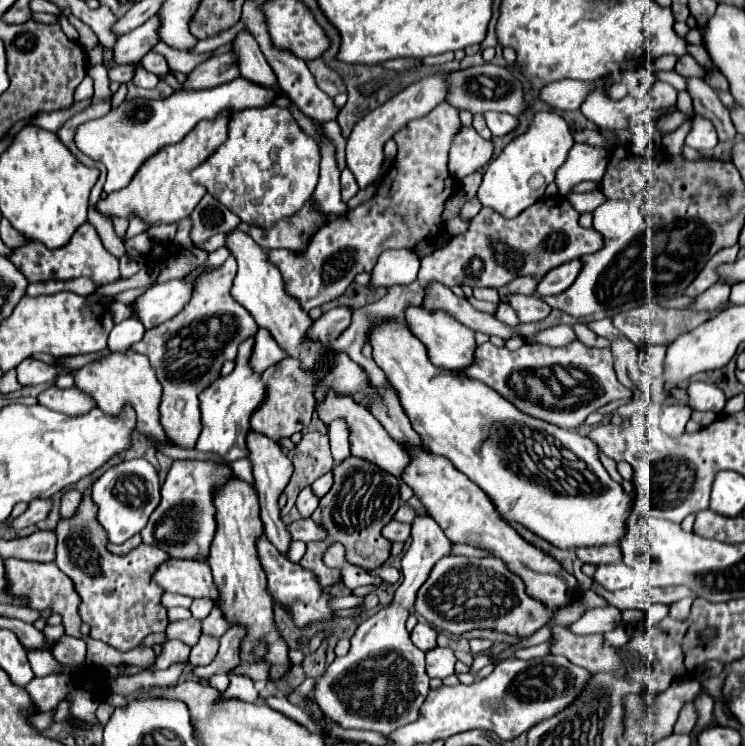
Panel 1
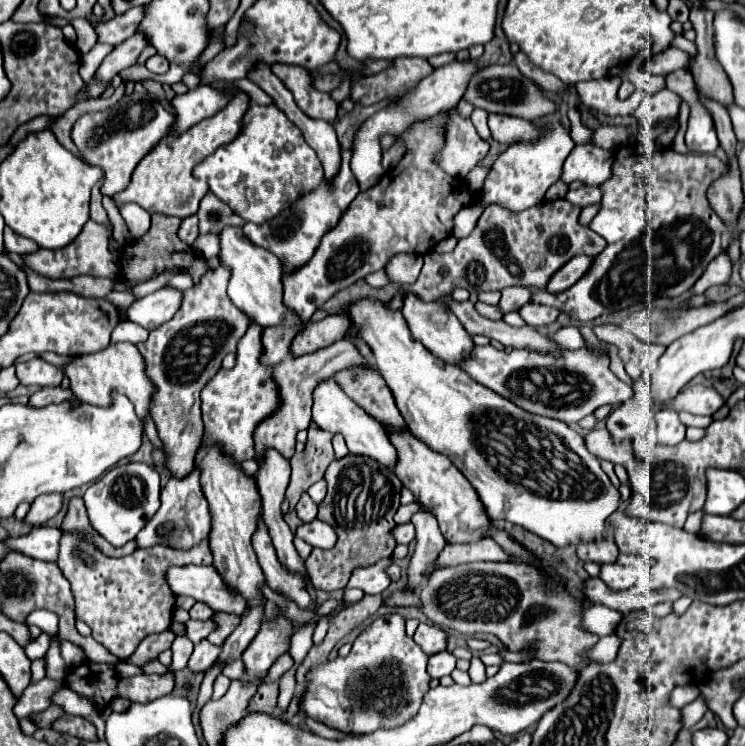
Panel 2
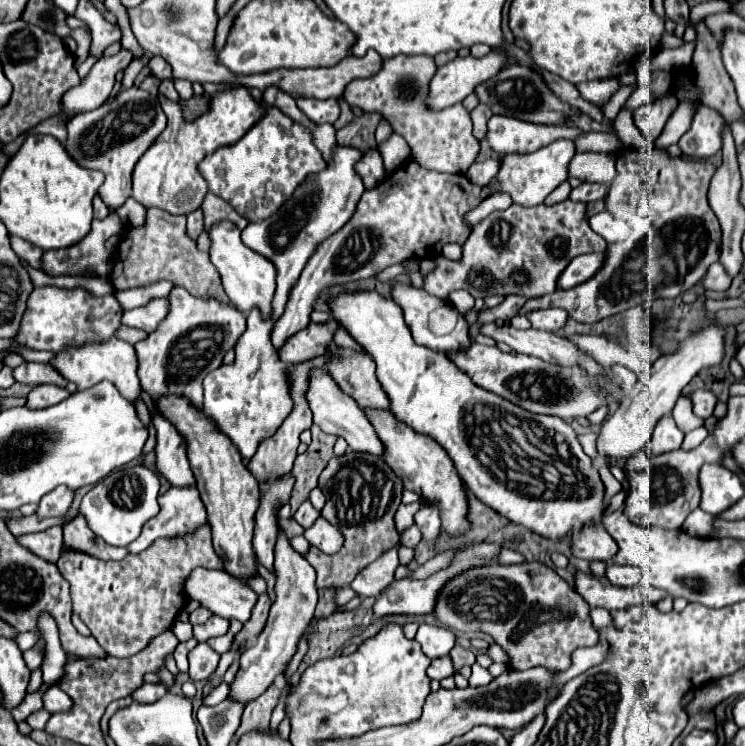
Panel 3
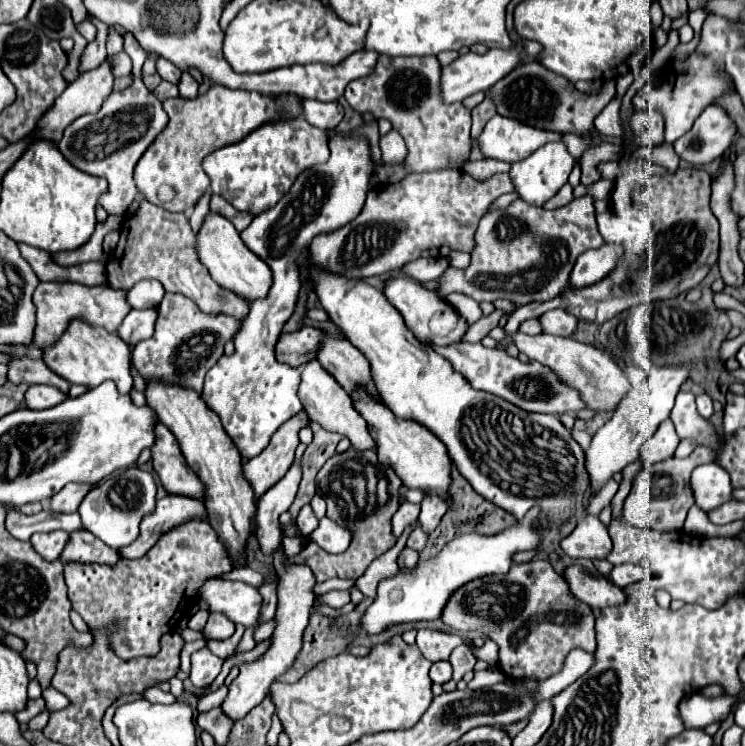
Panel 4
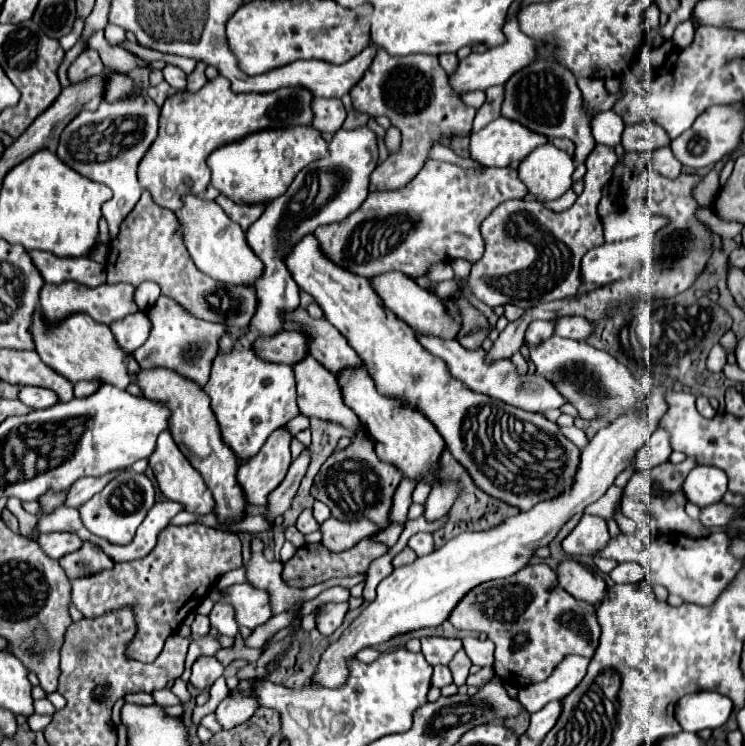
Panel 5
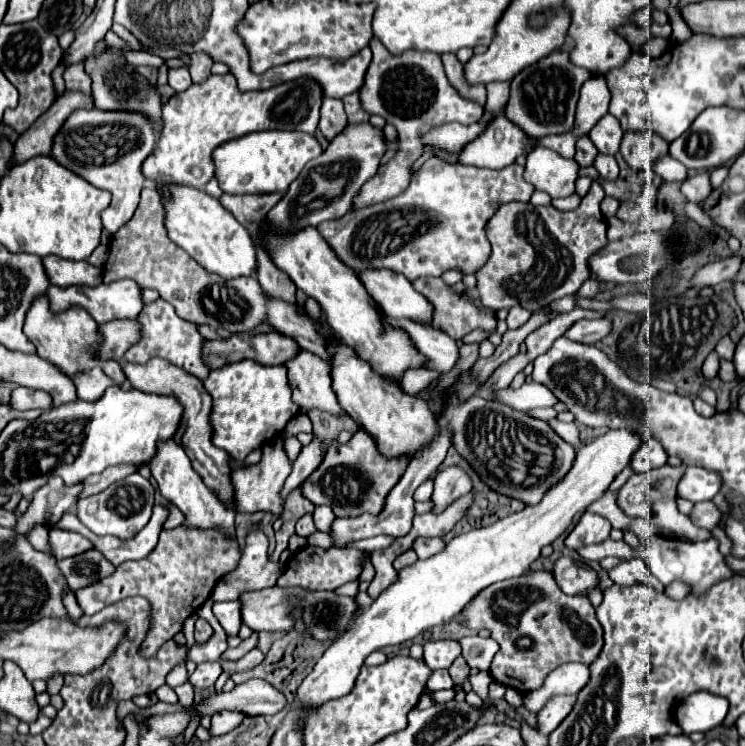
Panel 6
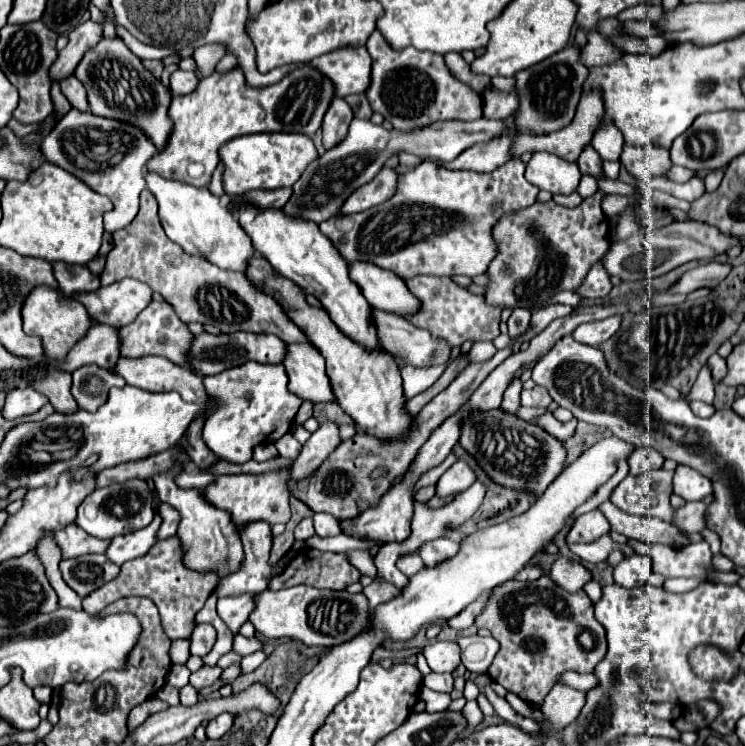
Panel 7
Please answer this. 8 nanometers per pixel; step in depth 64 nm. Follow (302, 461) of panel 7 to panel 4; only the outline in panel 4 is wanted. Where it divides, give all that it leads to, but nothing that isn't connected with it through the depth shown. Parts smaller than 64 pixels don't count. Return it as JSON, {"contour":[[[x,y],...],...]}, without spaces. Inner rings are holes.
{"contour":[[[294,462],[286,476],[274,484],[258,502],[256,522],[258,522],[258,542],[264,556],[273,554],[280,545],[283,537],[279,527],[279,517],[286,512],[298,492],[300,484],[300,462]]]}

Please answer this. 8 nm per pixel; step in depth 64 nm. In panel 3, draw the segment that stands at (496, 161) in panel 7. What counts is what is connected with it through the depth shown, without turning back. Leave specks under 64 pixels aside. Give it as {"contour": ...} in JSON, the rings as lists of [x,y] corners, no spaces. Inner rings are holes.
{"contour":[[[492,116],[488,120],[486,140],[492,152],[506,154],[528,154],[544,144],[550,144],[558,138],[576,138],[580,134],[574,126],[538,126],[522,122],[508,116]]]}

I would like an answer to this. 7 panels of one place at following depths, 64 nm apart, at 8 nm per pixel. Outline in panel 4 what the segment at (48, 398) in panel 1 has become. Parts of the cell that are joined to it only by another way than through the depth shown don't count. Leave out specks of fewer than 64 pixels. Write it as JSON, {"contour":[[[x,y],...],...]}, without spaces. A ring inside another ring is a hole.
{"contour":[[[30,386],[24,394],[24,404],[30,410],[44,410],[60,404],[64,400],[64,394],[56,390],[54,386]]]}

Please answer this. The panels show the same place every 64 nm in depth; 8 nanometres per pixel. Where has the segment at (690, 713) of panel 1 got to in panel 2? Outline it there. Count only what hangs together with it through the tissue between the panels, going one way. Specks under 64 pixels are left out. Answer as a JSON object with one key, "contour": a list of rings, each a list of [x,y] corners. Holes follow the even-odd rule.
{"contour":[[[700,694],[694,702],[690,702],[690,704],[686,704],[684,708],[682,708],[682,724],[684,724],[684,728],[692,728],[702,716],[704,716],[704,712],[706,712],[708,708],[706,708],[706,698]]]}

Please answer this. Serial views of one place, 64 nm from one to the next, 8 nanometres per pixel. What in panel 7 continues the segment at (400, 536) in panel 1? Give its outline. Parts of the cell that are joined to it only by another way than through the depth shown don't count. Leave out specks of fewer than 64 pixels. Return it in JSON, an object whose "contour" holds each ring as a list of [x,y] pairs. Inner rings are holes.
{"contour":[[[436,538],[432,542],[426,542],[424,546],[420,546],[420,558],[424,560],[426,566],[436,566],[452,556],[456,556],[456,552],[460,550],[458,544],[454,544],[452,540],[446,538]]]}

